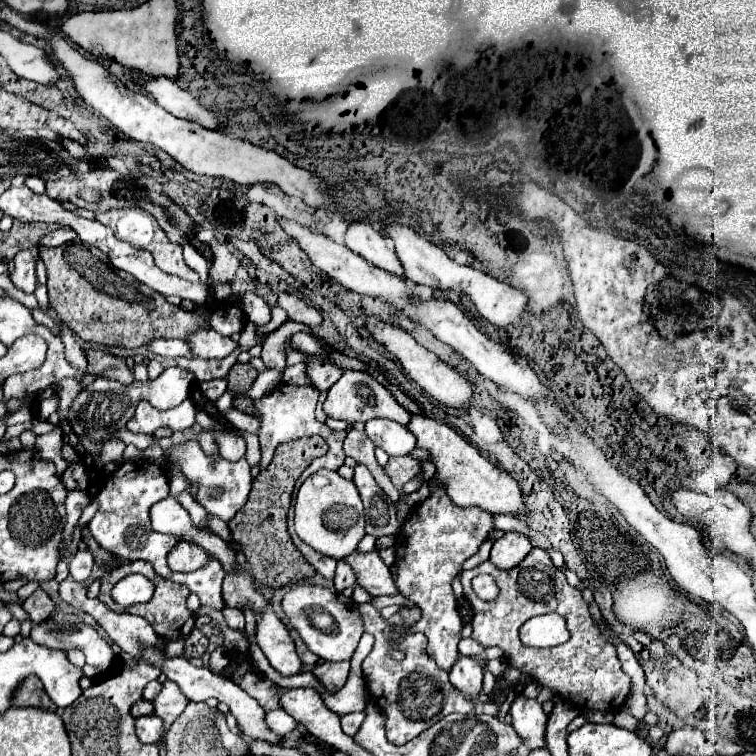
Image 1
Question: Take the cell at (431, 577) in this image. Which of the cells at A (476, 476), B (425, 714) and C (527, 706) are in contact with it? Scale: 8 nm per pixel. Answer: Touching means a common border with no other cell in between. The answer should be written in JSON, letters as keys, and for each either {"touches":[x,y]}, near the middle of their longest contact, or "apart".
{"A":{"touches":[466,507]},"B":{"touches":[427,652]},"C":"apart"}

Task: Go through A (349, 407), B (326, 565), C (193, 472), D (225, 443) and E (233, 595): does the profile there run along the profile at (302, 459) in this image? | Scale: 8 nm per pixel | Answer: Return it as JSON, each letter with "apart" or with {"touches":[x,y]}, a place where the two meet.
{"A":"apart","B":{"touches":[305,558]},"C":{"touches":[245,502]},"D":"apart","E":{"touches":[251,575]}}

